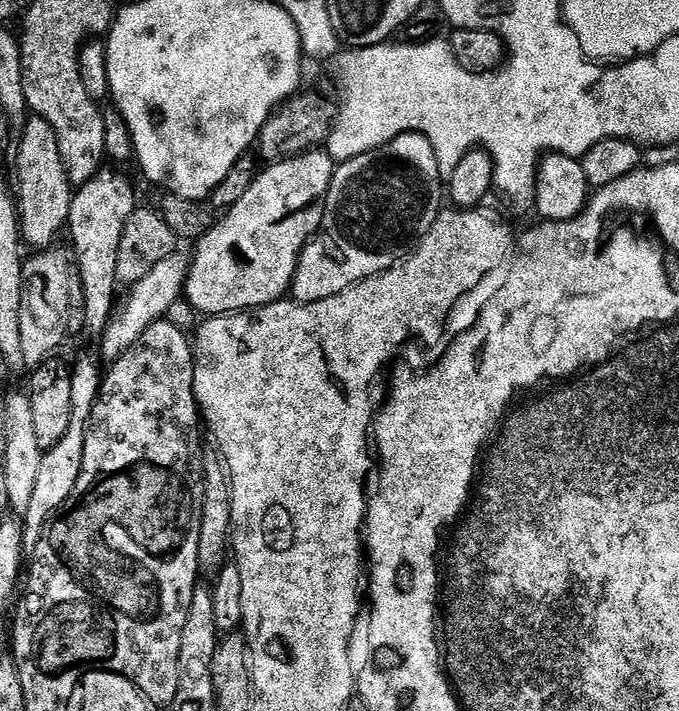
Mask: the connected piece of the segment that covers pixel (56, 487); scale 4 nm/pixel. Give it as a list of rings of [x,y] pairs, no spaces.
[[[84,356],[72,368],[72,417],[70,418],[70,430],[62,437],[58,446],[47,449],[42,458],[42,466],[38,466],[38,479],[34,485],[34,495],[30,497],[30,506],[23,509],[22,527],[23,543],[28,546],[35,545],[40,538],[40,532],[48,525],[49,518],[70,498],[70,490],[74,490],[74,482],[78,482],[78,474],[82,474],[82,458],[86,450],[86,434],[92,419],[92,408],[96,405],[96,399],[100,393],[102,379],[101,361],[92,356]]]

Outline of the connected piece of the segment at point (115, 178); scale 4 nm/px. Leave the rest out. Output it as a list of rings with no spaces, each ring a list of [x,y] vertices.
[[[105,166],[96,172],[90,182],[79,185],[73,191],[72,205],[69,210],[69,218],[66,225],[66,235],[72,239],[71,255],[74,257],[74,268],[78,273],[78,296],[84,299],[84,324],[96,335],[103,337],[108,329],[108,321],[114,315],[114,307],[117,305],[116,288],[118,289],[118,246],[122,246],[122,230],[126,222],[130,222],[130,214],[134,214],[138,207],[136,192],[132,184],[115,167]]]

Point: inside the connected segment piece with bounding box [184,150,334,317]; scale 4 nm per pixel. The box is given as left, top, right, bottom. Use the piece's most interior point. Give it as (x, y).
(246, 261)

